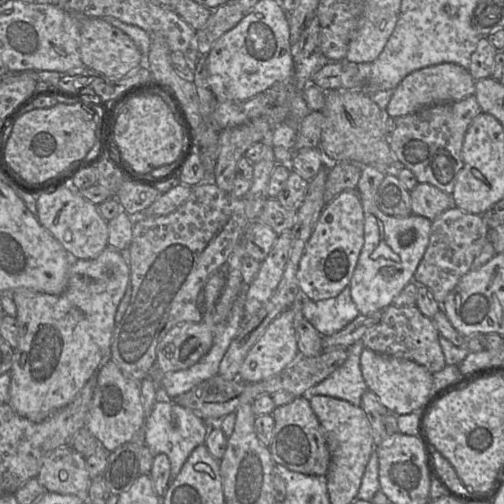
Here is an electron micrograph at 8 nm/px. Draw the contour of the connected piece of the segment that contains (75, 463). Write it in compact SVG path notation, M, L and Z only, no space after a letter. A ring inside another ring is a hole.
M62 446L46 456L36 478L47 492L87 499L91 478L85 459L71 446Z

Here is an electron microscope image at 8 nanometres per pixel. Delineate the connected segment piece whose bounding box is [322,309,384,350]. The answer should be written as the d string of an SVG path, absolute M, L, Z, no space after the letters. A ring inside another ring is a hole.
M384 309L369 314L359 314L340 331L330 336L322 336L323 349L327 350L336 346L351 346L356 341L361 340L365 332L380 321L383 311Z

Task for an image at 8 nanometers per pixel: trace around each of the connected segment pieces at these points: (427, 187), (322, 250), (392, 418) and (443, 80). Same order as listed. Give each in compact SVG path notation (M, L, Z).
M418 183L410 191L412 214L434 220L453 205L452 196L429 183Z
M356 189L344 190L325 204L299 262L297 279L301 296L313 301L337 296L349 286L364 244L364 211Z
M373 391L364 392L360 407L369 420L375 447L400 433L396 414L387 409Z
M442 63L422 68L407 75L393 90L386 115L395 119L431 105L460 101L475 94L475 85L469 70L457 64Z

